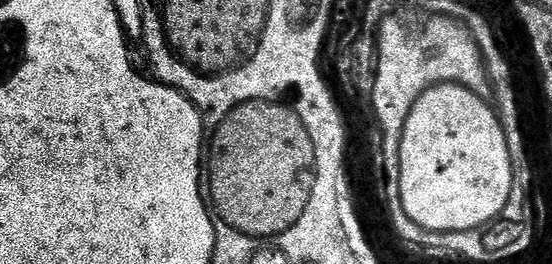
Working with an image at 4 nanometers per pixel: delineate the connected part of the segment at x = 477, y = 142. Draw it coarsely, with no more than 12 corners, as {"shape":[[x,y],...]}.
{"shape":[[461,85],[412,105],[400,198],[470,233],[510,199],[493,106]]}

